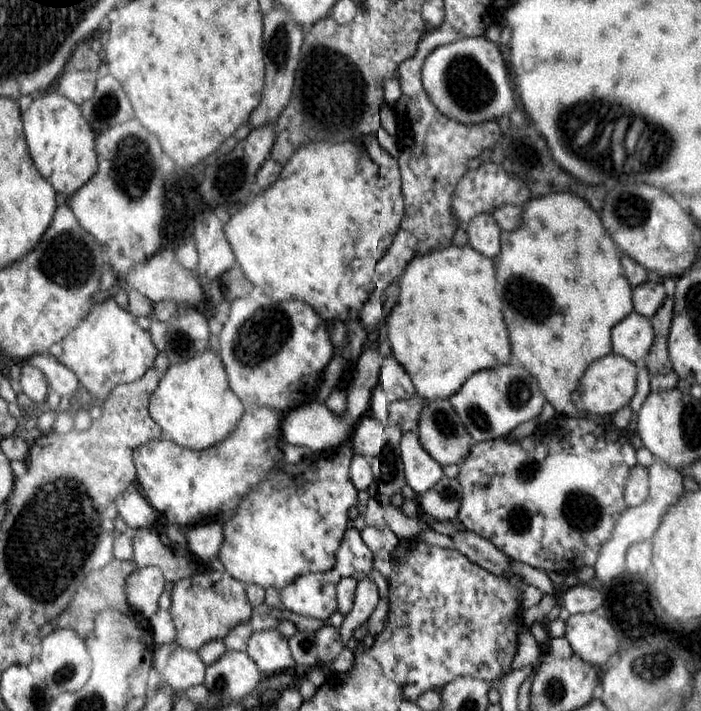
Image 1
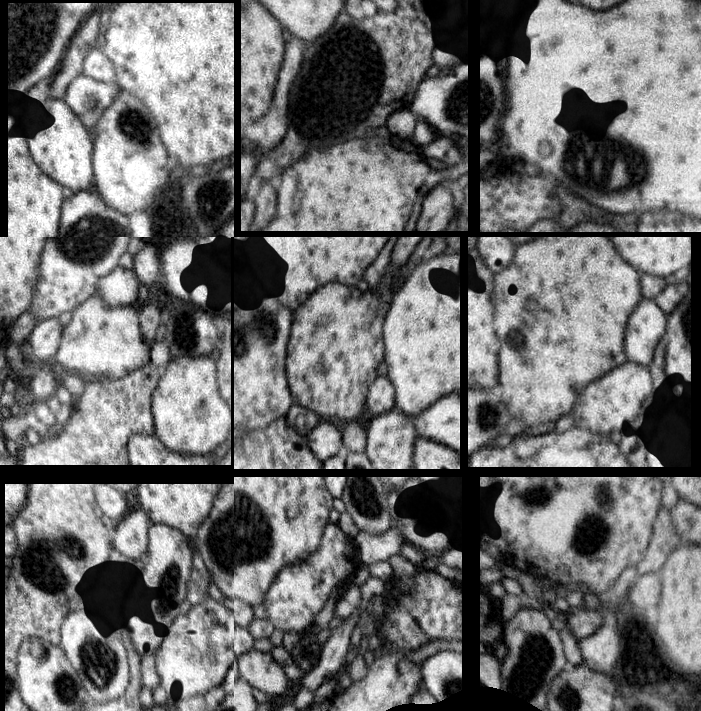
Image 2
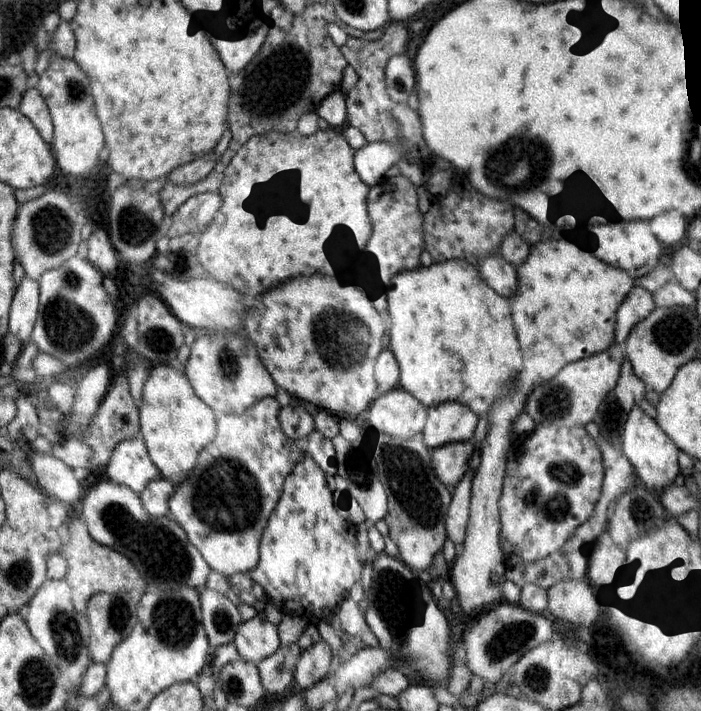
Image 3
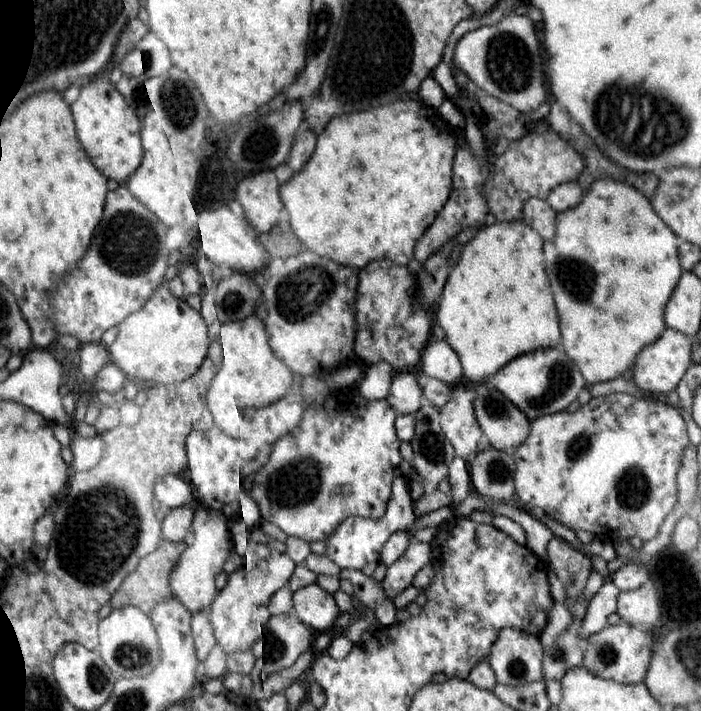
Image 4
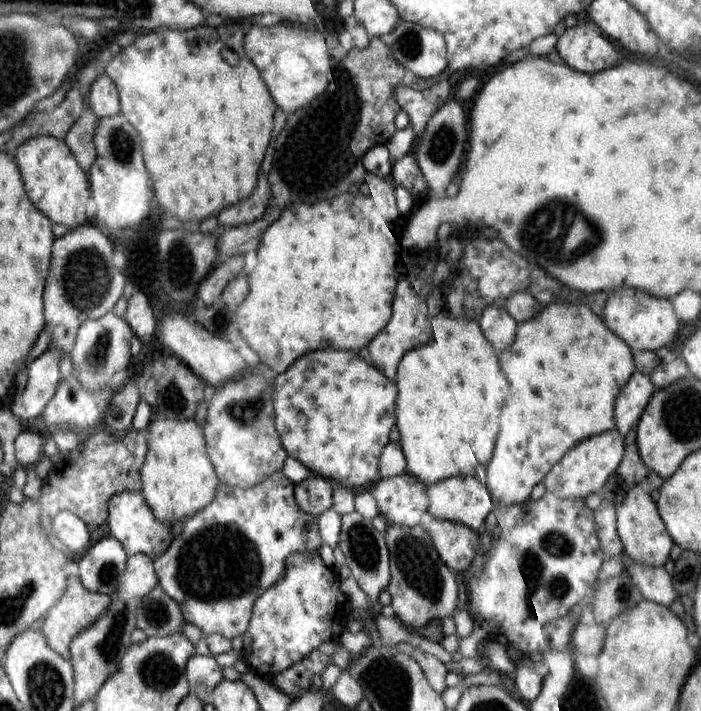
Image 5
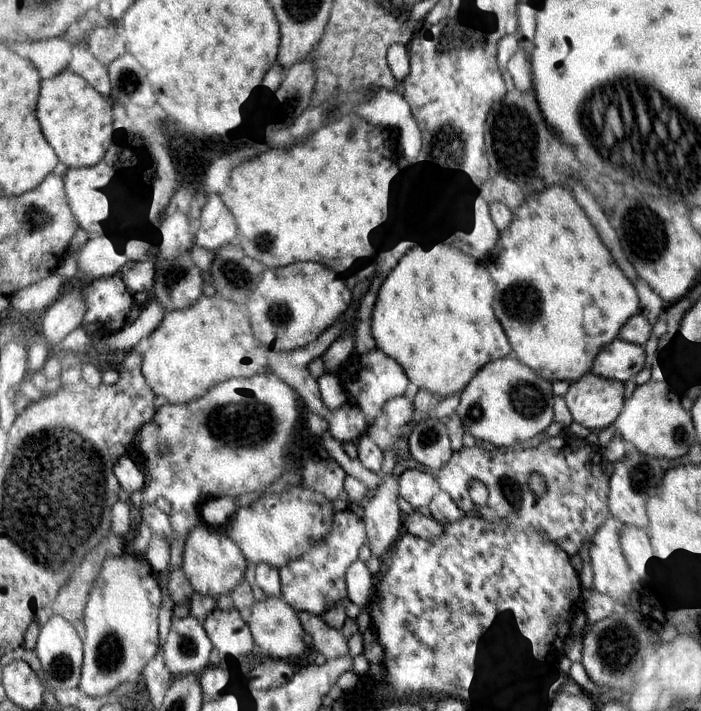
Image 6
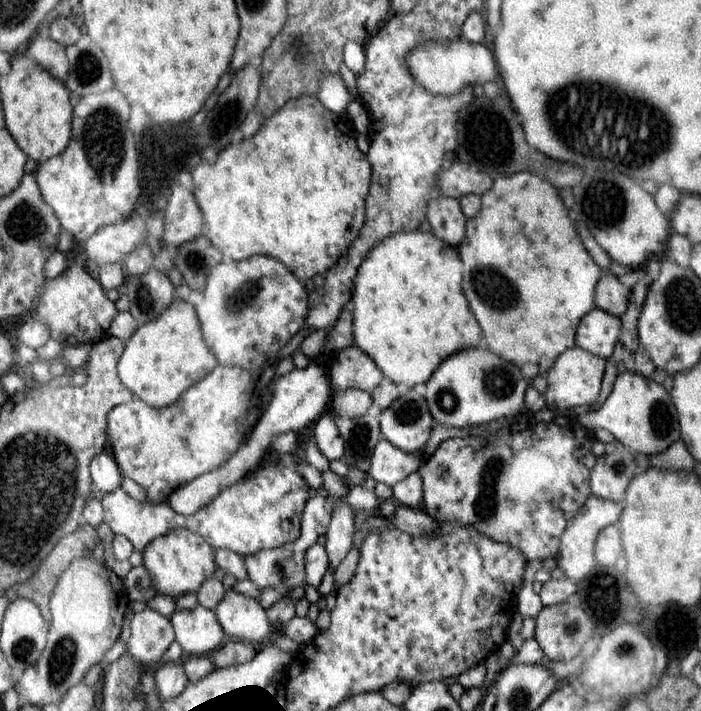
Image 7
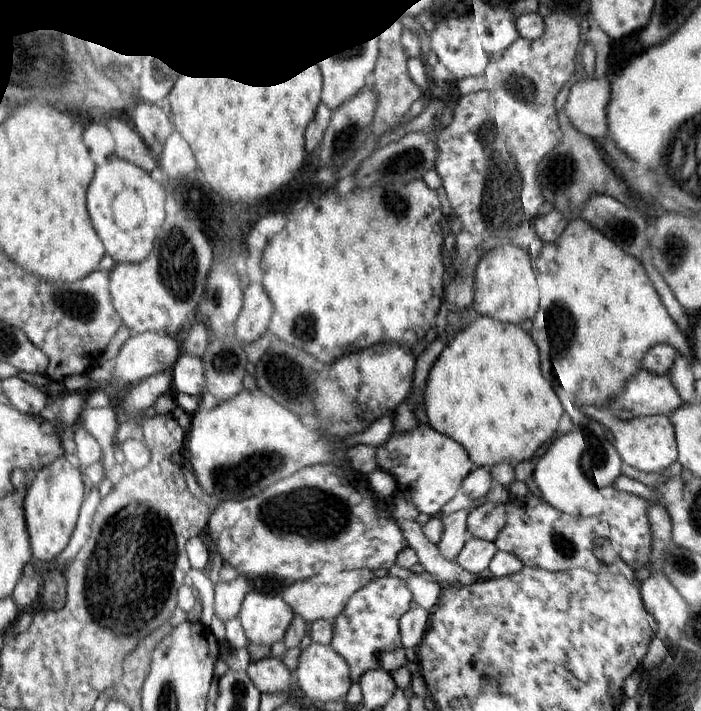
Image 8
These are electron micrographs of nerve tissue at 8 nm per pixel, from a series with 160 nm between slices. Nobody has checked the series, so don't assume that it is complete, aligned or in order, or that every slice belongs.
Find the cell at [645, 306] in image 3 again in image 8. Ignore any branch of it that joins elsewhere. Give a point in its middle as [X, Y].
[645, 395]

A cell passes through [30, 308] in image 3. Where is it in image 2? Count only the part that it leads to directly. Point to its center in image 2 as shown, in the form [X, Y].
[46, 339]

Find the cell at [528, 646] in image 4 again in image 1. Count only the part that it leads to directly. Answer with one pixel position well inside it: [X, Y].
[465, 702]

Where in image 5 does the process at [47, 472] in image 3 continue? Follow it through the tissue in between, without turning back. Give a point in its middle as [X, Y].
[72, 532]

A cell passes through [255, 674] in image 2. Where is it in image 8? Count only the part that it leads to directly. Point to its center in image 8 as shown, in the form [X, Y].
[322, 674]

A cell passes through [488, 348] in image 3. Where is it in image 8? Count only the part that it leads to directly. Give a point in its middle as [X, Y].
[491, 391]

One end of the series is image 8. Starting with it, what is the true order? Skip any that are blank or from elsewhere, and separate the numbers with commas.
8, 6, 7, 1, 4, 2, 5, 3

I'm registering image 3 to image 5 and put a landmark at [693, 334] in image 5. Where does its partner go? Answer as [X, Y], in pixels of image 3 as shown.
[676, 245]

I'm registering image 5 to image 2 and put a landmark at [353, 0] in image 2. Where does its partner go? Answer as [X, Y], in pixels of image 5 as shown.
[341, 34]

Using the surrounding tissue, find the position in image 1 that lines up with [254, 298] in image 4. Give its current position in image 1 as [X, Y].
[208, 348]

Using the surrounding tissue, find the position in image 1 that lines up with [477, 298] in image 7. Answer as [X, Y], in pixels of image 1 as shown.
[506, 302]

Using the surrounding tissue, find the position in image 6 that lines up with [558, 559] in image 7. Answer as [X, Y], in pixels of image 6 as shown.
[594, 580]

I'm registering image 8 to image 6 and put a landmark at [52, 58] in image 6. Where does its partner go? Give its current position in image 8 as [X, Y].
[96, 143]

